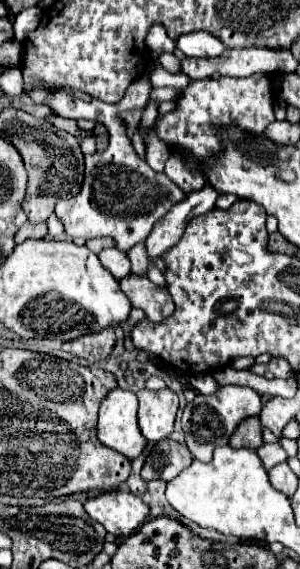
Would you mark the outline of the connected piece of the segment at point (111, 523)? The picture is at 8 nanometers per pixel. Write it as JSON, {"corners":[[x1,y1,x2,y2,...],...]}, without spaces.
{"corners":[[105,492,85,502,87,514,117,538,127,538,149,518,149,506,133,492]]}

